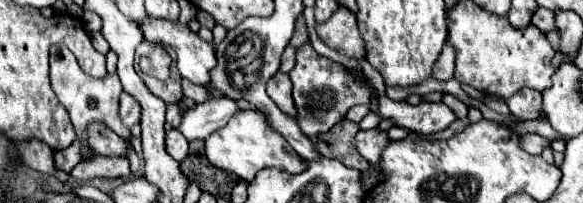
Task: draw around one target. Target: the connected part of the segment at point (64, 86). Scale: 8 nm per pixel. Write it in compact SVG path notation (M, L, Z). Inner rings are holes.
M53 45L51 47L51 87L53 87L57 99L61 101L61 105L67 109L67 113L71 117L71 123L77 131L77 139L79 139L79 145L83 149L83 159L85 161L95 157L95 151L91 149L91 145L87 141L87 129L89 129L91 123L101 123L123 139L131 137L131 131L119 119L119 95L121 95L123 87L121 87L121 81L119 81L117 73L113 73L113 75L107 73L101 79L89 77L79 67L75 55L65 45Z

